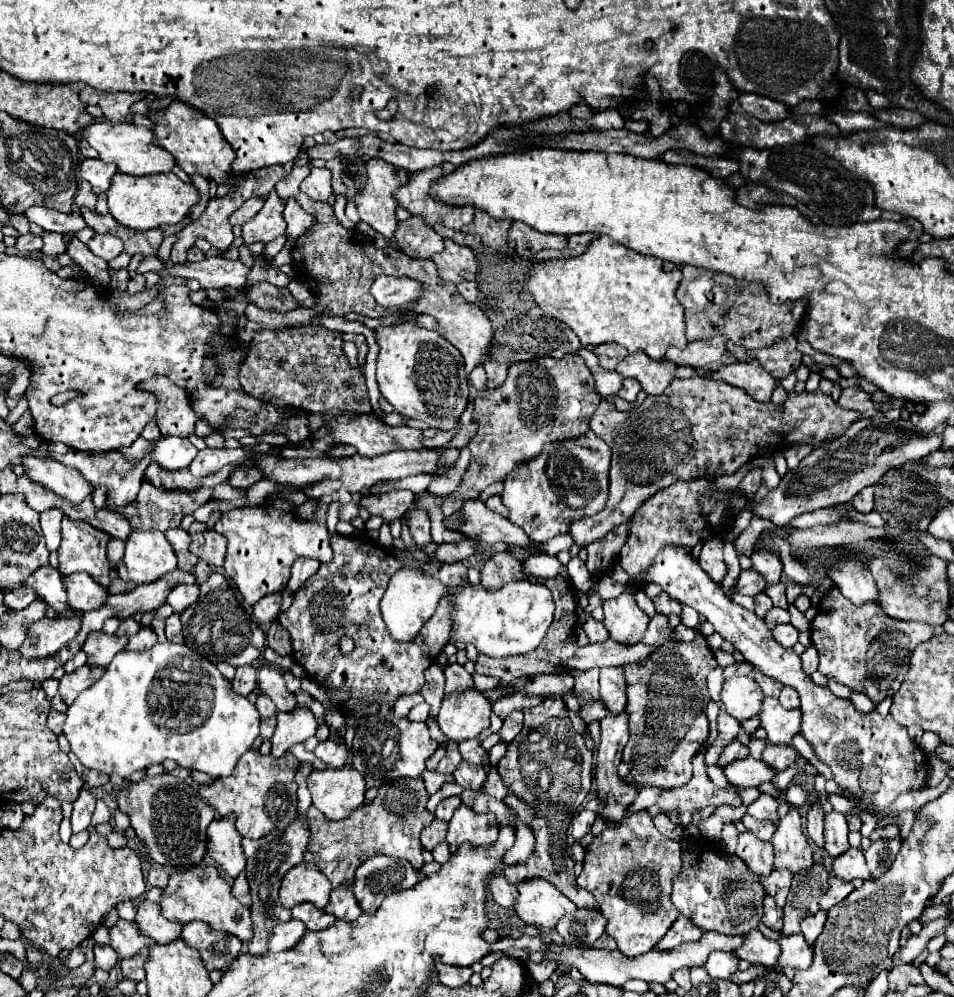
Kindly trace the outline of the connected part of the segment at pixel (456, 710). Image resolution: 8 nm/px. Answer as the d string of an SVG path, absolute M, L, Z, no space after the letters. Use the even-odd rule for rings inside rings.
M478 690L450 694L444 696L438 726L452 742L478 738L478 734L490 726L490 712L490 702L486 702Z

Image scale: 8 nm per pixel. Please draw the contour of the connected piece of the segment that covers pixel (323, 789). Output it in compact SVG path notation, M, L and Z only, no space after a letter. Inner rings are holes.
M312 770L306 782L312 794L312 804L328 820L342 820L364 802L366 782L356 770Z

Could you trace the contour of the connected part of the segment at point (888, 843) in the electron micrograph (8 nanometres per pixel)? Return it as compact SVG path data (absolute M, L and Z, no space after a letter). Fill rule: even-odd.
M900 836L890 838L890 840L880 838L880 840L872 842L872 846L864 852L866 862L868 862L868 868L870 868L870 872L872 872L872 878L878 878L880 874L884 874L884 872L890 868L894 856L896 856L898 850L900 850L900 844L902 844Z

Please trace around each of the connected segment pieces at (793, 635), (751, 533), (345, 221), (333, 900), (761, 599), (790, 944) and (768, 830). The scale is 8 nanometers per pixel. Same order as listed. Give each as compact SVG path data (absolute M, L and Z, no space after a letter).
M782 624L774 628L774 640L786 648L792 648L798 642L798 630L792 624Z
M752 518L750 526L748 526L748 528L736 538L736 542L734 542L738 556L750 556L750 554L754 552L754 542L756 542L756 538L760 536L760 530L764 530L764 528L774 528L774 524L762 522L760 518Z
M336 195L335 203L333 205L333 210L338 221L347 229L355 230L356 225L350 221L345 215L345 206L347 200L344 196Z
M342 884L338 888L334 888L330 892L330 902L328 906L324 908L328 914L340 918L340 920L356 920L362 910L354 898L354 890L352 890L352 884Z
M756 594L754 602L756 602L756 616L758 618L764 618L766 612L772 608L772 602L770 602L770 598L766 594Z
M792 934L792 936L782 936L778 940L782 954L778 958L780 966L790 966L790 968L808 968L812 962L812 946L802 938L802 934Z
M746 814L746 816L742 818L742 822L744 822L744 826L746 826L748 832L752 832L756 838L762 838L762 840L770 840L772 834L774 834L774 830L776 830L776 826L774 826L772 822L756 820L756 818L752 818L750 814Z

